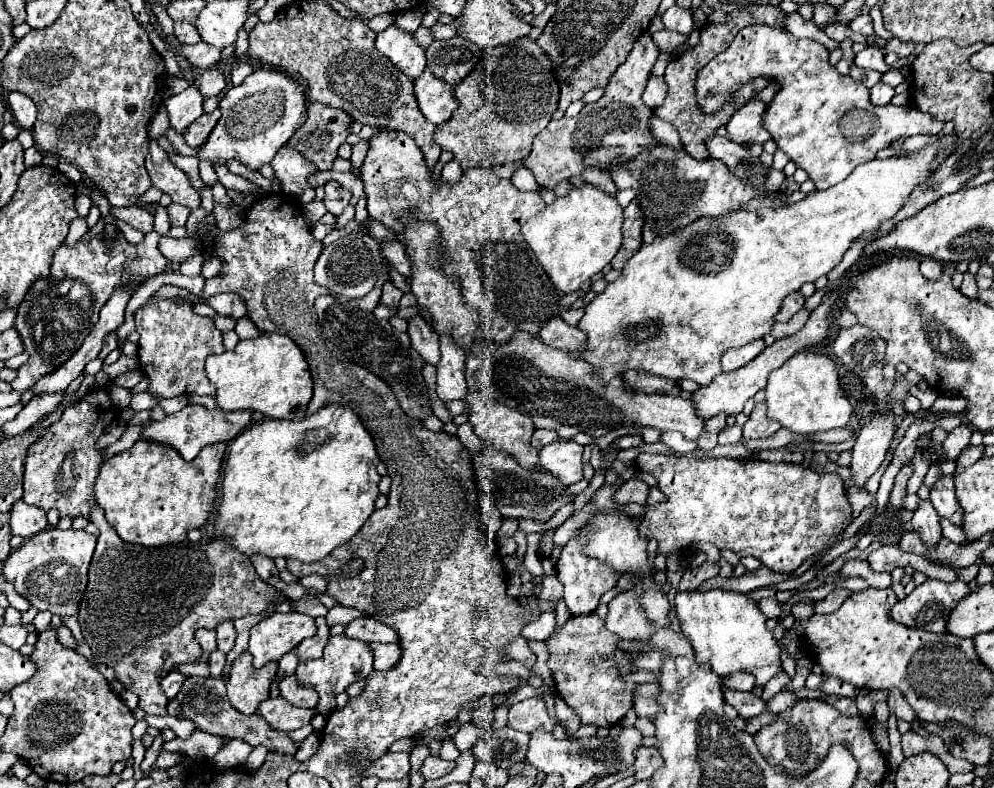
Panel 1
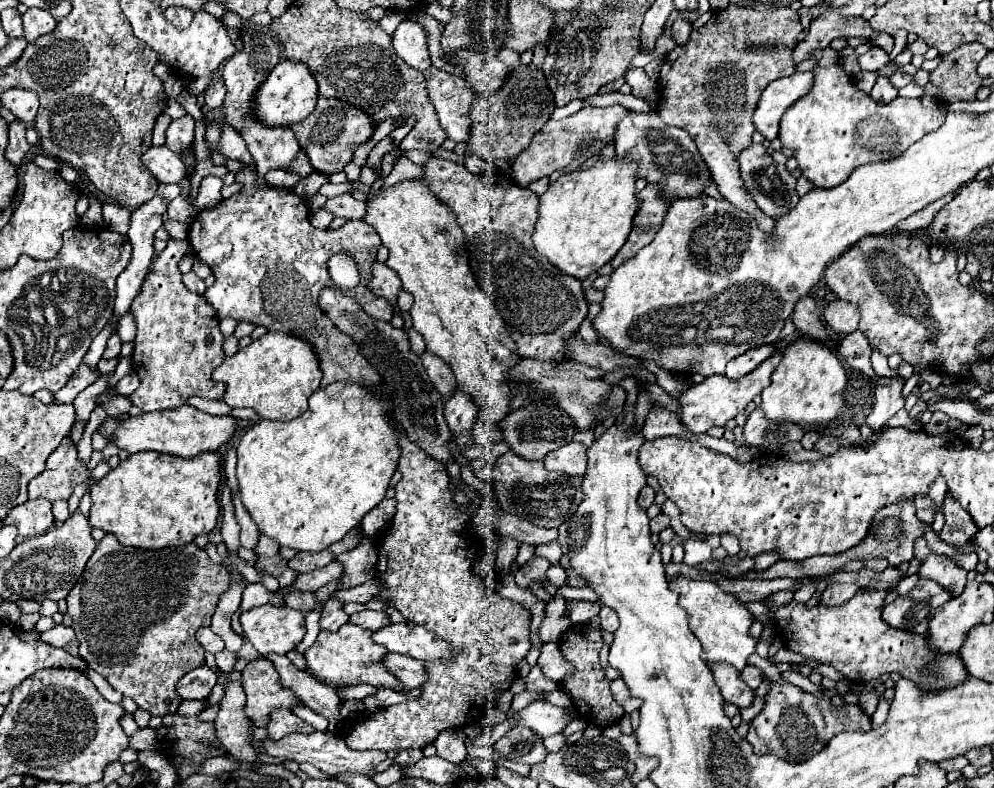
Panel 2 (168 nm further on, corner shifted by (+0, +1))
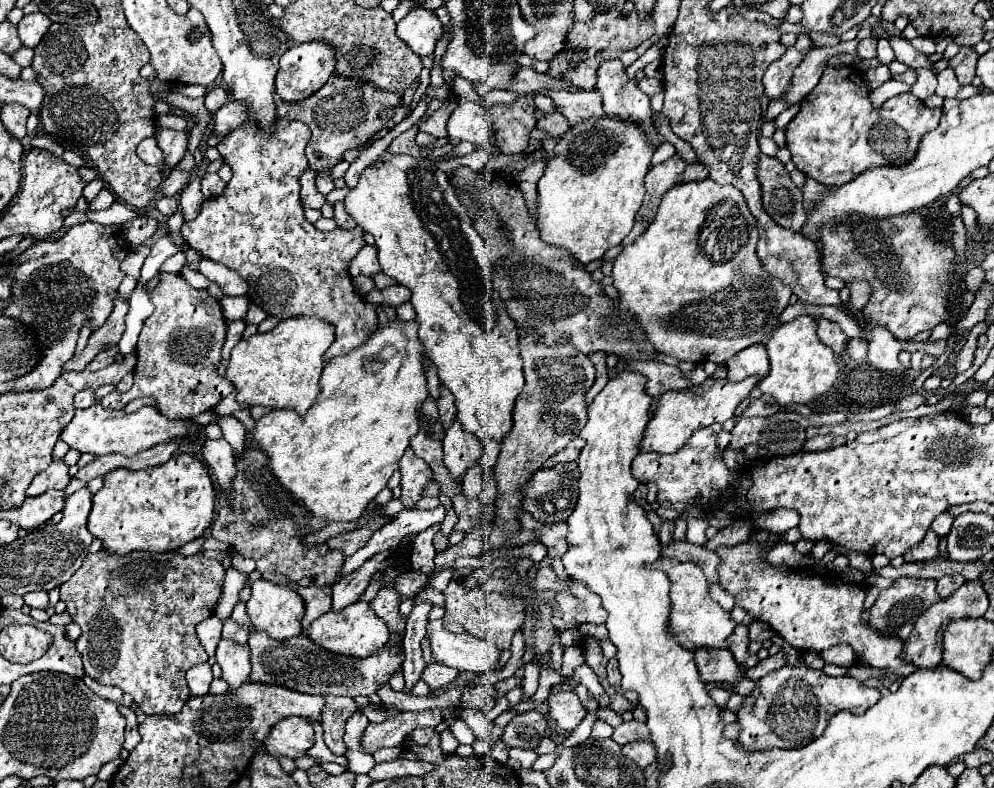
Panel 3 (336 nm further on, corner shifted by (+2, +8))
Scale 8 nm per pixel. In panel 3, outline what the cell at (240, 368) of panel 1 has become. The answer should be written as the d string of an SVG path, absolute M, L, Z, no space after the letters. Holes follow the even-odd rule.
M315 316L289 318L279 322L271 332L255 334L247 340L241 340L233 350L227 366L227 378L235 384L237 402L243 406L269 406L269 408L293 408L299 416L305 416L309 406L319 394L319 376L323 370L323 354L333 344L333 328L321 322Z

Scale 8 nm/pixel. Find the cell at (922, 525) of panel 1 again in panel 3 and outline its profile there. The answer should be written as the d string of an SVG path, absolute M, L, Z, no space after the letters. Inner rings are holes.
M953 574L953 576L943 576L937 580L937 592L941 598L951 596L951 592L955 592L961 584L965 582L965 578L961 574Z

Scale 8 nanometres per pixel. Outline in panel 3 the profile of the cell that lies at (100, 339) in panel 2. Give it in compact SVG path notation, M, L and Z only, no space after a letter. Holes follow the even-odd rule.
M125 276L118 288L117 297L129 299L136 285L137 280L135 280L135 278L133 278L132 276Z

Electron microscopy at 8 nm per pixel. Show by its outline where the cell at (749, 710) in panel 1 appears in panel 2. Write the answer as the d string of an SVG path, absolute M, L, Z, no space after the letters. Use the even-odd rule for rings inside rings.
M709 663L709 669L725 701L737 707L749 707L753 703L755 693L747 687L747 683L743 683L741 673L735 671L735 667L731 667L729 663Z

